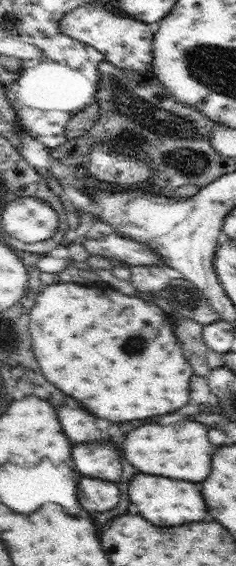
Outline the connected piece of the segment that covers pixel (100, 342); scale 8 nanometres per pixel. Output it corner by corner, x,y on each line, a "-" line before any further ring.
96,282
90,285
77,284
77,283
55,283
55,285
49,285
45,287
37,301
35,301
35,307
31,309
31,339
33,339
33,351
35,351
35,357
45,373
45,377
57,385
63,393
75,397
77,401
83,403
83,407
87,411
91,411
93,415
101,417
101,419
109,419
109,421
133,421
133,419
147,419
149,415
155,417
155,415
165,415
165,413
171,413
171,411
177,411
181,407
187,405
189,401
189,379
194,374
194,369
187,361
187,358
182,352
180,341
177,340
174,331
174,318
164,311
159,305
139,297
129,297
123,295
123,293
112,288
104,282

